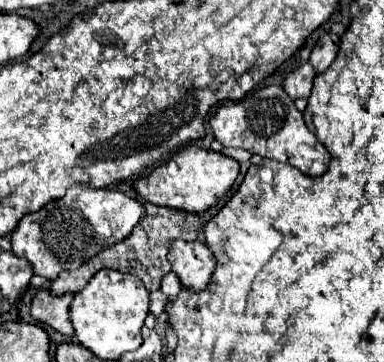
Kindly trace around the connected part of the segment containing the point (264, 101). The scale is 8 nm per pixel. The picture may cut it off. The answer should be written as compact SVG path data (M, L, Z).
M281 86L253 90L239 102L223 104L209 120L209 124L215 132L215 138L223 146L243 148L251 154L259 154L261 158L273 158L277 162L291 164L307 176L321 176L331 160L331 154L317 140L317 136L309 132L303 122L303 114L295 108L293 100L285 94Z

